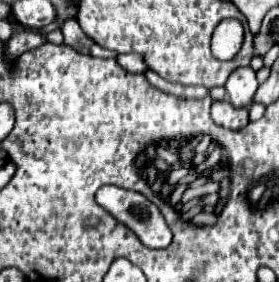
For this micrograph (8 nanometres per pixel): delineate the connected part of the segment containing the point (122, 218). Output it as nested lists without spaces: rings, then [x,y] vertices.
[[[102,186],[96,200],[118,222],[126,224],[148,248],[166,248],[172,242],[172,232],[160,210],[140,192],[118,186]]]

